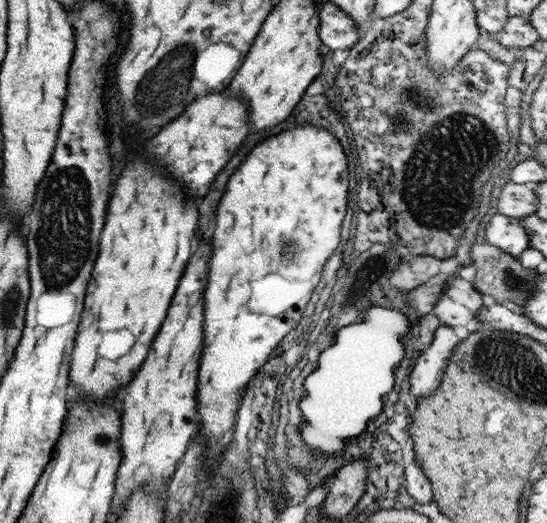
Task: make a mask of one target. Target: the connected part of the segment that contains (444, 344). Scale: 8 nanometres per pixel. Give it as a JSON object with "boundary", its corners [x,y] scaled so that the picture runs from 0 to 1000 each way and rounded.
{"boundary":[[[806,621],[793,639],[790,658],[761,677],[761,698],[750,713],[750,751],[757,763],[790,755],[804,740],[819,683],[841,652],[841,644],[830,637],[830,627]]]}

